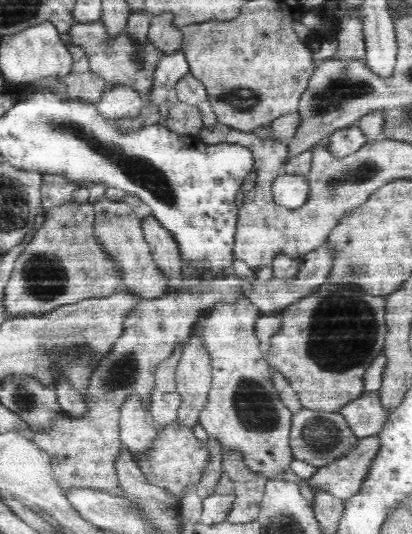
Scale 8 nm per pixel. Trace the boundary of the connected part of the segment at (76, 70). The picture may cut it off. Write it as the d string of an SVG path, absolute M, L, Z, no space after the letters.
M84 55L74 62L71 72L64 75L51 75L38 81L37 87L47 85L61 97L83 97L84 100L99 103L107 89L105 79L91 69L91 59Z

